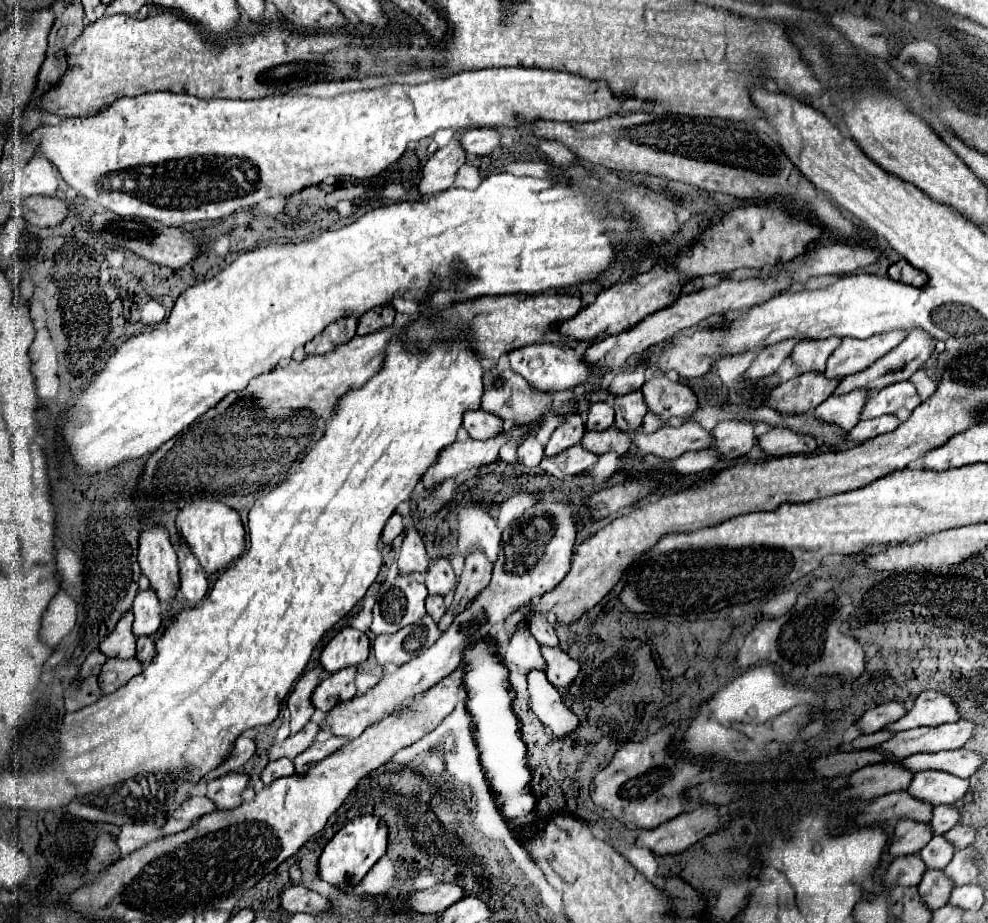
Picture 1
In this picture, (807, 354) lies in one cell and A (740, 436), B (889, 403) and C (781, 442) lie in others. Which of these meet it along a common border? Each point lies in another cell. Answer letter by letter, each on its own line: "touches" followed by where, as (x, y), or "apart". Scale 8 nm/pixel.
A: apart
B: apart
C: apart

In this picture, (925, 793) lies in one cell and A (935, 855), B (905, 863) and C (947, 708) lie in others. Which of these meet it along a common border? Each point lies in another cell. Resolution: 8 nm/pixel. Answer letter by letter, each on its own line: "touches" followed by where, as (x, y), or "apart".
A: apart
B: apart
C: apart

